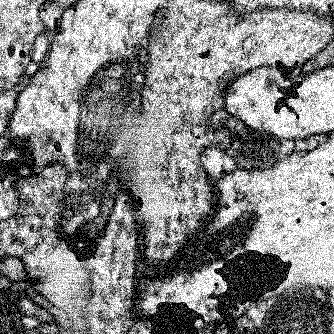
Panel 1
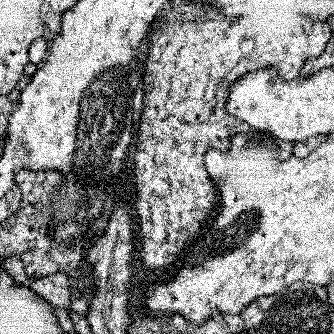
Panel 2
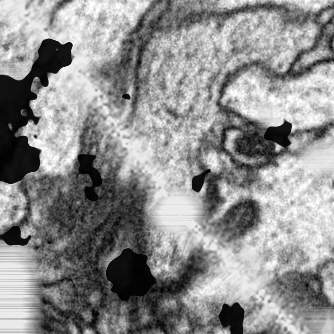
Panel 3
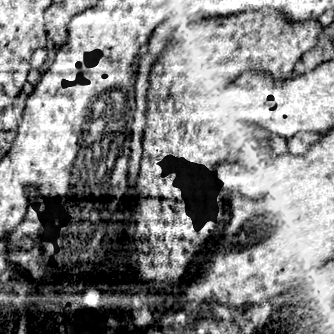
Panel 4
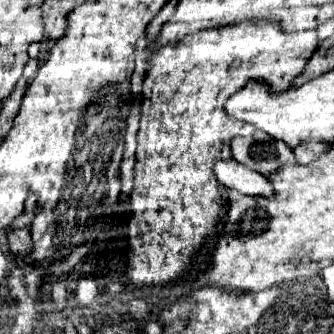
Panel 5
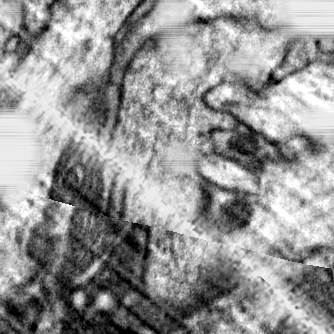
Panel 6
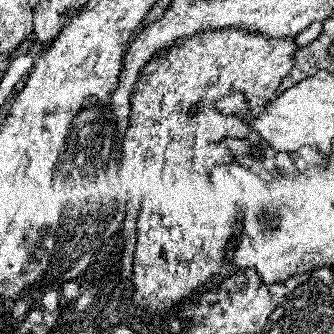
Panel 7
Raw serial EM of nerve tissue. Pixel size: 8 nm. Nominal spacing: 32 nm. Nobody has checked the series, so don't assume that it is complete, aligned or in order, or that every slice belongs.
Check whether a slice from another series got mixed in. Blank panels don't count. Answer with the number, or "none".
none

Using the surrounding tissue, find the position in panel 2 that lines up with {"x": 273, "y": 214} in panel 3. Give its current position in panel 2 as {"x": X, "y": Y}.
{"x": 280, "y": 221}

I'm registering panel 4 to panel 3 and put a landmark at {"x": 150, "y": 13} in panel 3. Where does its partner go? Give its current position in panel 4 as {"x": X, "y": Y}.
{"x": 163, "y": 25}

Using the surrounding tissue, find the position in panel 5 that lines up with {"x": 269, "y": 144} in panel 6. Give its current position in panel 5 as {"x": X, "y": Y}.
{"x": 289, "y": 151}

